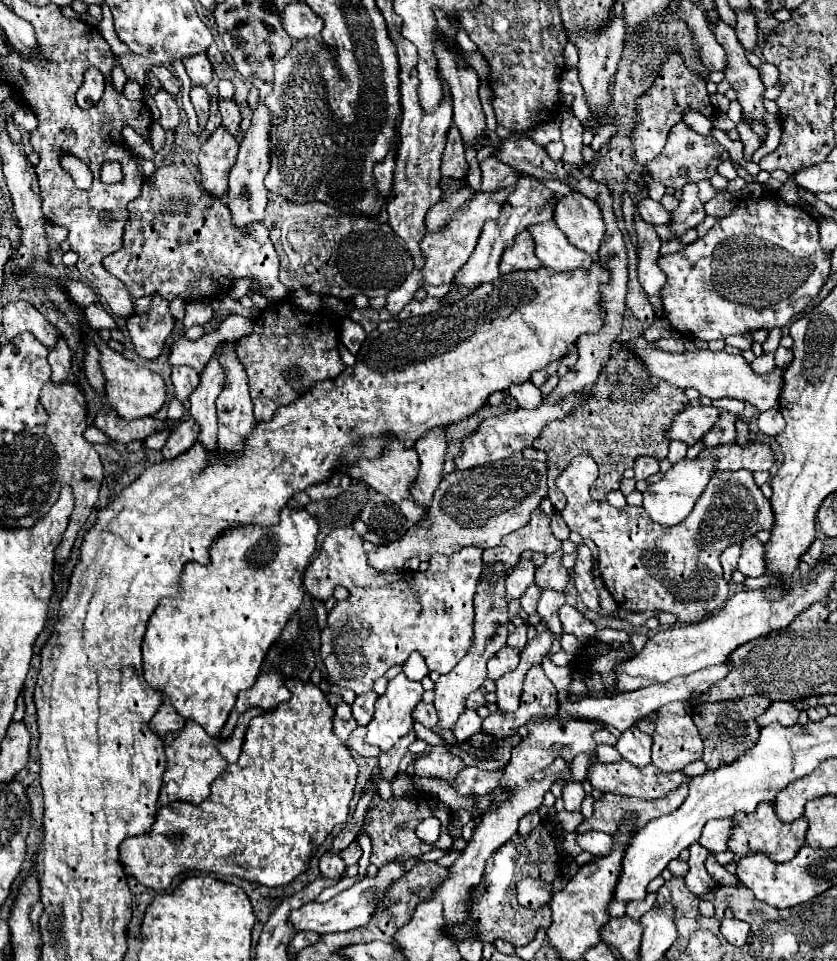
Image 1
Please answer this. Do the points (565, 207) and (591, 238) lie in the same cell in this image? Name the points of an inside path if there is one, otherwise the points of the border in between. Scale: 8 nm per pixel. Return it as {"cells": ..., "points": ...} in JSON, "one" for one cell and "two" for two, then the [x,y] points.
{"cells":"one","points":[[593,233]]}

